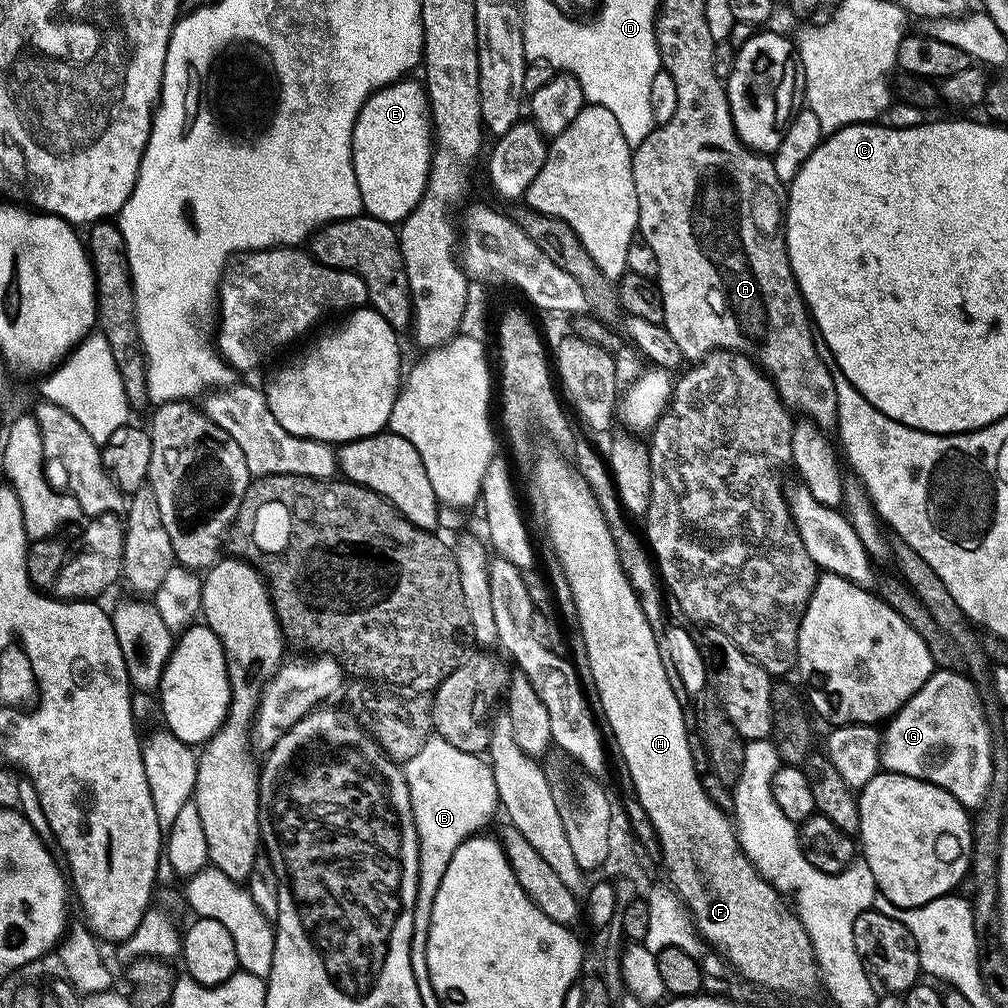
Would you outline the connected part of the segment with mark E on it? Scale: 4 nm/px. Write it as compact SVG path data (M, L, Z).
M405 78L381 92L375 92L366 102L366 106L362 106L362 114L358 114L352 139L354 174L358 178L358 190L362 190L364 212L393 226L399 226L408 220L422 202L424 191L428 188L433 155L434 130L430 125L430 105L425 85L415 84L412 78Z

